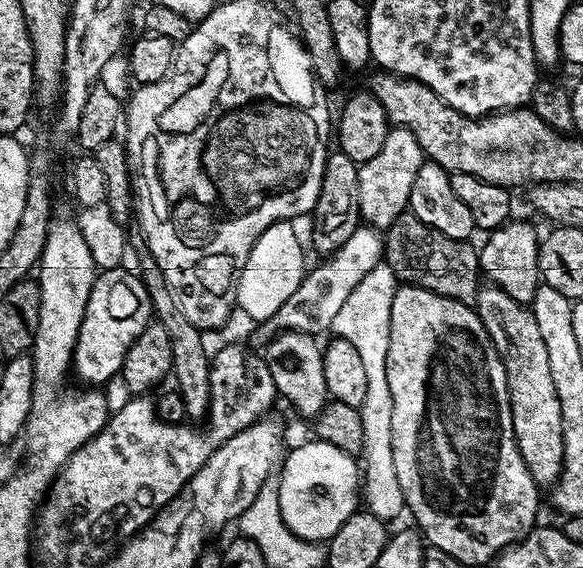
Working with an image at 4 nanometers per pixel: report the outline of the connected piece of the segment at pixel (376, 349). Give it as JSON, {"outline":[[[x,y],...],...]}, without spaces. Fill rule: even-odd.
{"outline":[[[382,261],[371,269],[355,289],[351,297],[343,301],[343,309],[335,316],[331,331],[338,339],[351,341],[363,357],[363,369],[367,369],[367,397],[360,407],[363,421],[363,503],[375,517],[392,521],[400,511],[406,510],[403,490],[395,475],[391,453],[391,394],[387,387],[387,349],[392,298],[399,286],[397,274],[388,263]]]}

